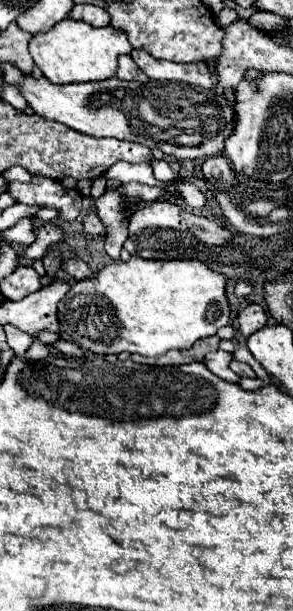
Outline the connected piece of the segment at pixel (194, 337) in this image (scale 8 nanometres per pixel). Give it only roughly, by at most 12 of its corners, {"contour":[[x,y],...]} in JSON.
{"contour":[[201,260],[113,262],[71,284],[61,338],[157,358],[229,324]]}

